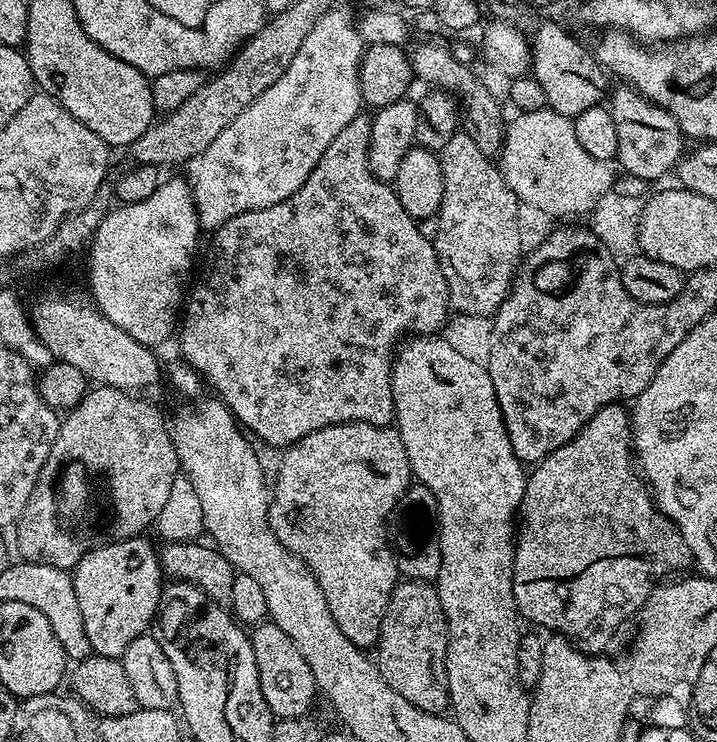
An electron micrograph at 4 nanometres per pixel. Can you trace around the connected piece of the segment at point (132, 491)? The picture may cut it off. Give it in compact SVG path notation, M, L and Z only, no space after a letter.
M92 386L87 389L84 396L77 402L76 407L71 409L60 420L60 429L58 434L52 437L52 449L46 459L39 474L36 475L36 485L34 490L28 493L28 501L26 502L26 510L22 510L20 519L14 525L16 531L16 540L14 536L14 548L20 551L18 554L21 561L30 563L45 563L46 566L56 566L67 570L75 569L76 563L80 561L81 556L85 556L91 548L95 548L105 543L106 536L104 531L109 532L112 540L127 540L129 536L139 536L145 530L151 529L156 523L159 511L162 510L163 503L170 495L170 486L174 486L174 482L181 475L182 469L180 459L174 450L174 442L172 441L172 433L170 431L169 421L164 420L164 416L151 404L148 400L140 400L139 395L129 394L118 390L117 388L106 388L103 386Z

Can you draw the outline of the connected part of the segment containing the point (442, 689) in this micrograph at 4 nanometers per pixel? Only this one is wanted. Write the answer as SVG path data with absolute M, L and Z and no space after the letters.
M401 579L390 594L390 602L386 606L386 614L382 618L378 647L375 649L376 656L374 652L376 668L382 674L382 678L386 678L390 690L398 690L398 694L402 694L402 698L406 698L406 702L418 706L418 710L443 713L449 707L448 679L446 678L447 645L448 623L435 587L422 580Z

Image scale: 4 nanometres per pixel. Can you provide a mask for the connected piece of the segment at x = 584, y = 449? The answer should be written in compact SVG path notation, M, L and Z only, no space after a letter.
M623 403L619 404L607 404L606 406L602 406L602 410L598 410L598 414L594 414L594 418L590 418L590 422L586 422L586 426L582 429L581 432L575 438L573 438L570 442L566 442L566 446L558 446L558 450L554 450L549 456L547 456L544 460L539 461L527 473L525 482L524 482L524 497L522 498L522 502L520 503L520 510L518 513L518 527L514 532L514 547L516 549L516 553L514 554L514 570L512 571L512 585L514 586L514 598L516 599L516 610L517 613L521 617L524 616L529 620L532 624L541 624L544 628L549 628L547 631L549 633L555 634L557 636L564 636L566 639L572 641L573 644L576 645L577 648L580 649L581 652L586 652L589 654L600 654L605 651L604 648L608 644L608 639L612 636L612 631L615 630L616 627L619 626L620 623L623 622L627 616L635 617L637 613L639 613L641 603L648 598L648 594L650 591L650 583L648 584L648 579L651 576L660 576L656 578L668 578L673 574L679 573L681 570L679 568L684 568L687 564L691 565L693 563L692 555L690 554L690 546L686 546L686 542L680 537L680 532L676 529L676 523L674 523L670 518L666 518L660 512L660 509L656 507L655 500L652 499L651 491L647 484L644 482L643 476L640 475L635 463L634 463L634 453L632 450L632 425L630 423L630 412L627 407Z

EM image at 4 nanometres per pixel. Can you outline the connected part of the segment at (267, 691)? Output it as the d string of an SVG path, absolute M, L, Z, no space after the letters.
M261 622L251 629L250 639L254 650L254 662L258 662L258 682L262 686L262 698L270 706L273 717L295 720L307 717L312 708L312 699L317 699L318 689L310 665L302 658L298 646L290 642L289 636L271 622Z

